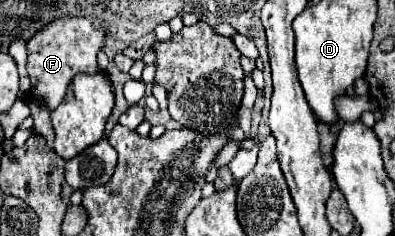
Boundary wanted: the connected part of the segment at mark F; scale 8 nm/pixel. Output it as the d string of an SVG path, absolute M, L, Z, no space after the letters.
M61 16L47 26L43 26L29 42L27 42L27 74L31 78L29 98L25 98L29 104L37 102L49 112L53 112L71 82L71 78L79 72L93 74L99 70L97 66L97 52L103 50L105 42L105 28L103 22L93 22L89 18L75 18L75 16Z

